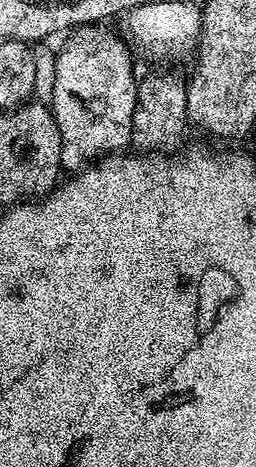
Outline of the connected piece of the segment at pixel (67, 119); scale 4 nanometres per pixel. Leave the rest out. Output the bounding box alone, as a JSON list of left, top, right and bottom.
[50,24,137,172]

